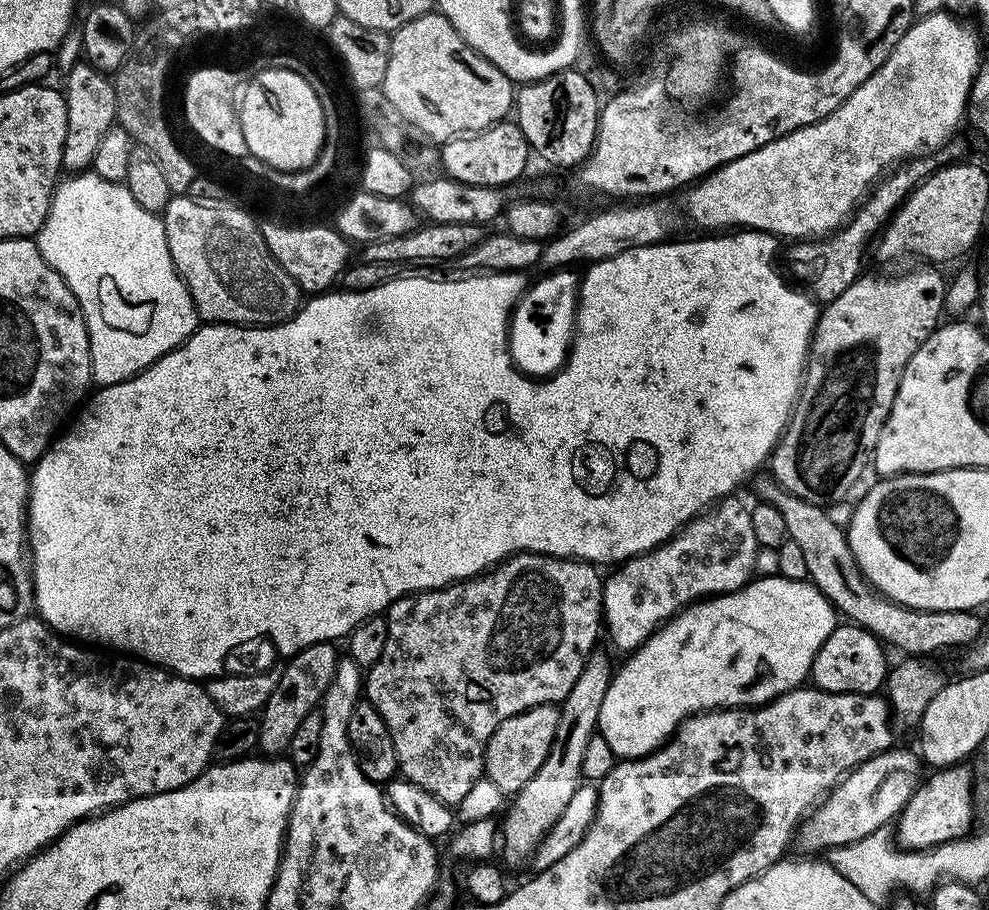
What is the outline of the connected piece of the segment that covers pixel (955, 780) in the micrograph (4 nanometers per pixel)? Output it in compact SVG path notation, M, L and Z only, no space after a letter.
M963 763L953 764L950 768L942 768L933 771L932 777L925 779L917 787L916 793L908 799L906 806L894 821L894 840L901 848L909 850L923 850L925 848L937 848L951 840L967 837L972 828L972 772Z

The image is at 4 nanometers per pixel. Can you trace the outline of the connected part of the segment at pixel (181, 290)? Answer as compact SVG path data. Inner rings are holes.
M85 170L67 178L57 183L46 222L34 239L42 258L58 270L78 298L90 338L93 381L100 386L117 384L183 344L198 327L196 307L170 258L163 219L155 212L142 210L123 184L106 182L96 172Z

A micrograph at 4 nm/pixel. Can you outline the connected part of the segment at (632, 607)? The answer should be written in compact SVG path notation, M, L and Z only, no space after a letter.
M736 494L724 497L711 510L701 512L685 524L666 543L638 554L624 561L615 570L609 571L612 573L606 576L602 584L602 624L606 629L606 636L612 639L612 644L618 651L631 654L640 647L640 624L646 623L647 620L671 620L689 604L709 596L736 592L753 579L756 555L761 555L762 549L758 538L754 538L754 522L750 519L751 507L747 503L744 505L738 497Z

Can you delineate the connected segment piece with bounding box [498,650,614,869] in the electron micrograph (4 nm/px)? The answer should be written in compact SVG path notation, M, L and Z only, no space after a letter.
M593 651L592 655L588 657L582 674L578 674L578 682L574 682L574 690L570 690L570 694L566 694L566 698L558 705L560 710L558 730L554 734L550 754L546 754L546 762L542 762L542 766L538 766L538 774L534 774L534 778L530 778L530 782L526 782L526 786L522 786L522 790L511 797L510 803L503 813L503 816L505 815L504 824L502 820L502 827L498 832L500 839L498 856L504 859L505 865L503 864L503 867L505 869L520 868L523 864L525 867L531 861L532 855L535 854L544 835L550 830L550 826L554 826L554 822L558 822L563 816L570 798L574 798L574 794L581 791L582 757L590 738L597 735L596 723L598 722L598 713L602 711L602 698L606 698L606 690L614 675L614 663L612 664L611 658L606 653L600 651Z

